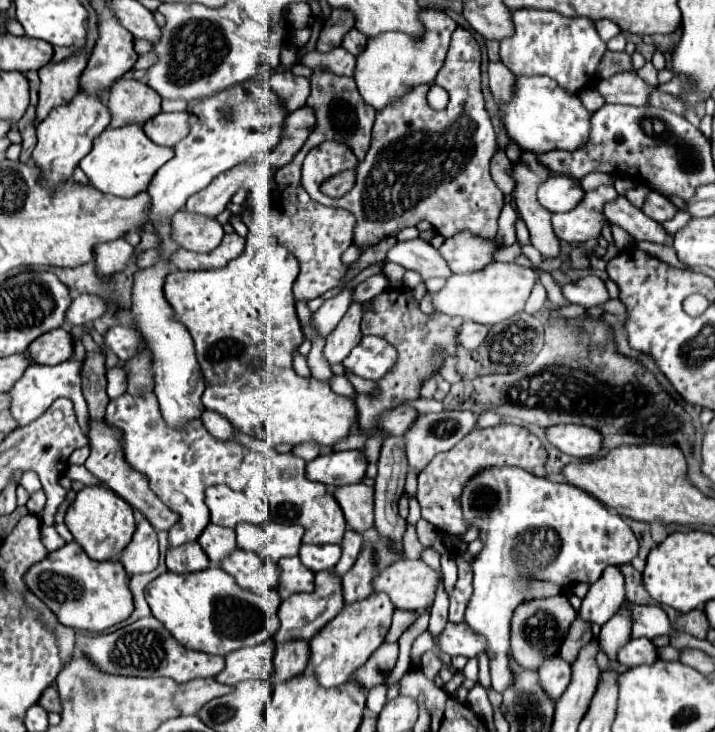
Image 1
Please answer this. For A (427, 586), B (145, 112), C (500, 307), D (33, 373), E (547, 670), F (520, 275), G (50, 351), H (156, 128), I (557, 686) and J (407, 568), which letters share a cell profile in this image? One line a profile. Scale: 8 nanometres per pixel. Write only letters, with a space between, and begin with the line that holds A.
A J
B
C F
D
E I
G
H

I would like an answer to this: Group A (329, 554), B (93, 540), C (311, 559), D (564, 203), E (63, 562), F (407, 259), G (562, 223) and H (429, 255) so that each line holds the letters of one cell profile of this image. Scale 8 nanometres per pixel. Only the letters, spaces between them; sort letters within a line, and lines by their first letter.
A C
B
D
E
F H
G

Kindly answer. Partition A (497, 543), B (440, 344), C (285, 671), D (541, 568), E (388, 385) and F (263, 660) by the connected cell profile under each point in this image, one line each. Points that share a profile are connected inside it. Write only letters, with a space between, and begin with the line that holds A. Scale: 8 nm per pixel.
A D
B E
C
F

